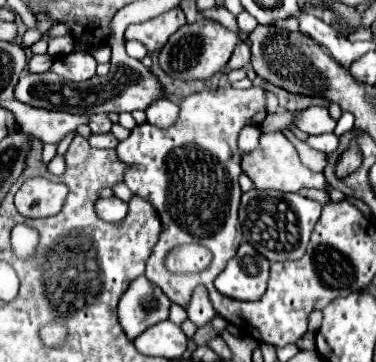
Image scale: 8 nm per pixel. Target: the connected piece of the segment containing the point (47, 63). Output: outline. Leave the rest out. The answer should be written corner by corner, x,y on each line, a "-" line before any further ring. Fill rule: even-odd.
48,53
35,54
29,61
28,68
31,73
43,73
50,69
53,62
53,57

